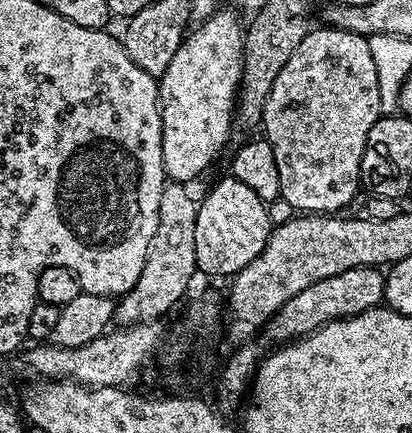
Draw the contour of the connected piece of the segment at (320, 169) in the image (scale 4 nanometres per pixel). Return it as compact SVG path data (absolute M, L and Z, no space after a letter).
M319 28L301 39L286 67L278 71L266 99L262 130L270 147L274 147L274 163L278 163L279 200L304 215L336 215L347 210L344 208L355 199L356 192L361 192L362 151L366 151L370 127L382 116L382 110L378 67L374 67L374 55L370 55L369 38L354 31Z

